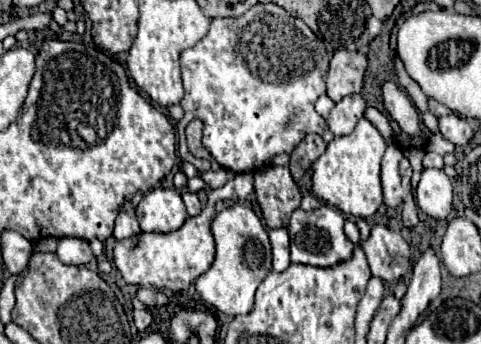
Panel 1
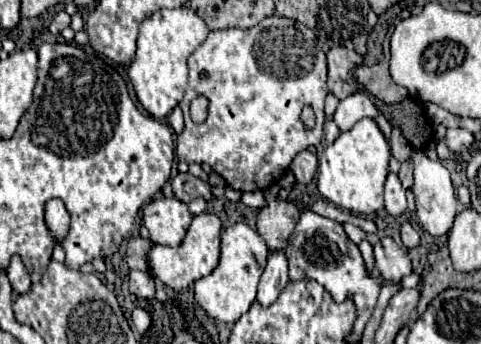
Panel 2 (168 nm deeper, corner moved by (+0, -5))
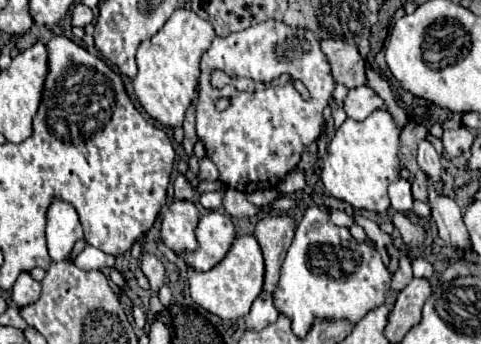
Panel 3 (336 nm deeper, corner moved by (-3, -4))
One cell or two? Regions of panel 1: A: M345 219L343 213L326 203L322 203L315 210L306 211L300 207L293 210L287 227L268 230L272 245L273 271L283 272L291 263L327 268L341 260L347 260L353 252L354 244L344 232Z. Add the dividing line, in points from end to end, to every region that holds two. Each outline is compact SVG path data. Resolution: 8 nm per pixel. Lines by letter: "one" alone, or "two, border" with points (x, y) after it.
A: two, border (287, 227), (289, 245), (291, 262)

